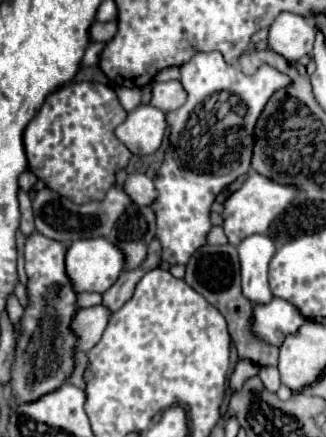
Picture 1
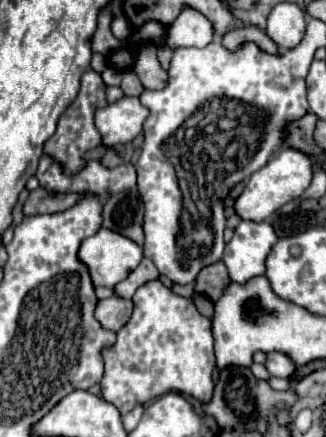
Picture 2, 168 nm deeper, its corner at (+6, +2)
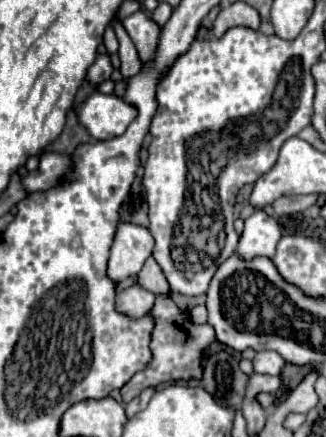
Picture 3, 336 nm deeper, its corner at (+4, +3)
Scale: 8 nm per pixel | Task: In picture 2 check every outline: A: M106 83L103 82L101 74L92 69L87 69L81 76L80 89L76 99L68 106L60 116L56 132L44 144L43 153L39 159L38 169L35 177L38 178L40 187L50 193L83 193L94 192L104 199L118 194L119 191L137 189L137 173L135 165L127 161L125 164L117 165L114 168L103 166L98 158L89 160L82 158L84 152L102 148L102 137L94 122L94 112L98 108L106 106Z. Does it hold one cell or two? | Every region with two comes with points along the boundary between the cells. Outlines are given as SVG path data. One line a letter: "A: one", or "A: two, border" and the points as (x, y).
A: two, border (43, 153), (45, 152), (56, 159), (68, 173), (73, 173), (82, 166), (86, 158)

